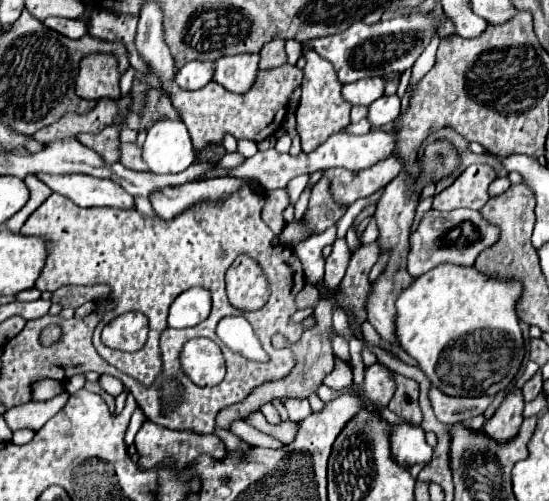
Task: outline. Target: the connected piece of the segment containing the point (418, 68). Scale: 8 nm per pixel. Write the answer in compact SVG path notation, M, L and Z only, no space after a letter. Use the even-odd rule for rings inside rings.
M437 32L433 36L429 45L425 48L425 51L423 51L423 53L421 53L421 55L415 61L412 67L409 86L410 84L414 85L418 83L426 75L426 73L434 66L439 42L440 38Z

